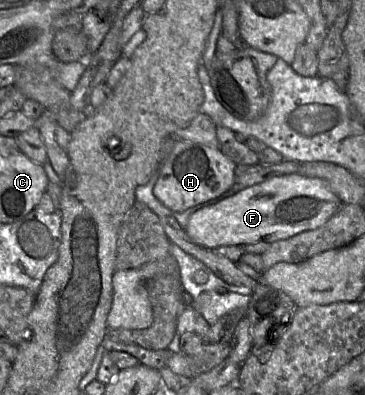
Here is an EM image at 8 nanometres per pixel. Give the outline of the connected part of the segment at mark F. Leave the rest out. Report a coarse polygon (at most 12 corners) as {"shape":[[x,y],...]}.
{"shape":[[292,173],[189,216],[212,250],[320,227],[341,201]]}

